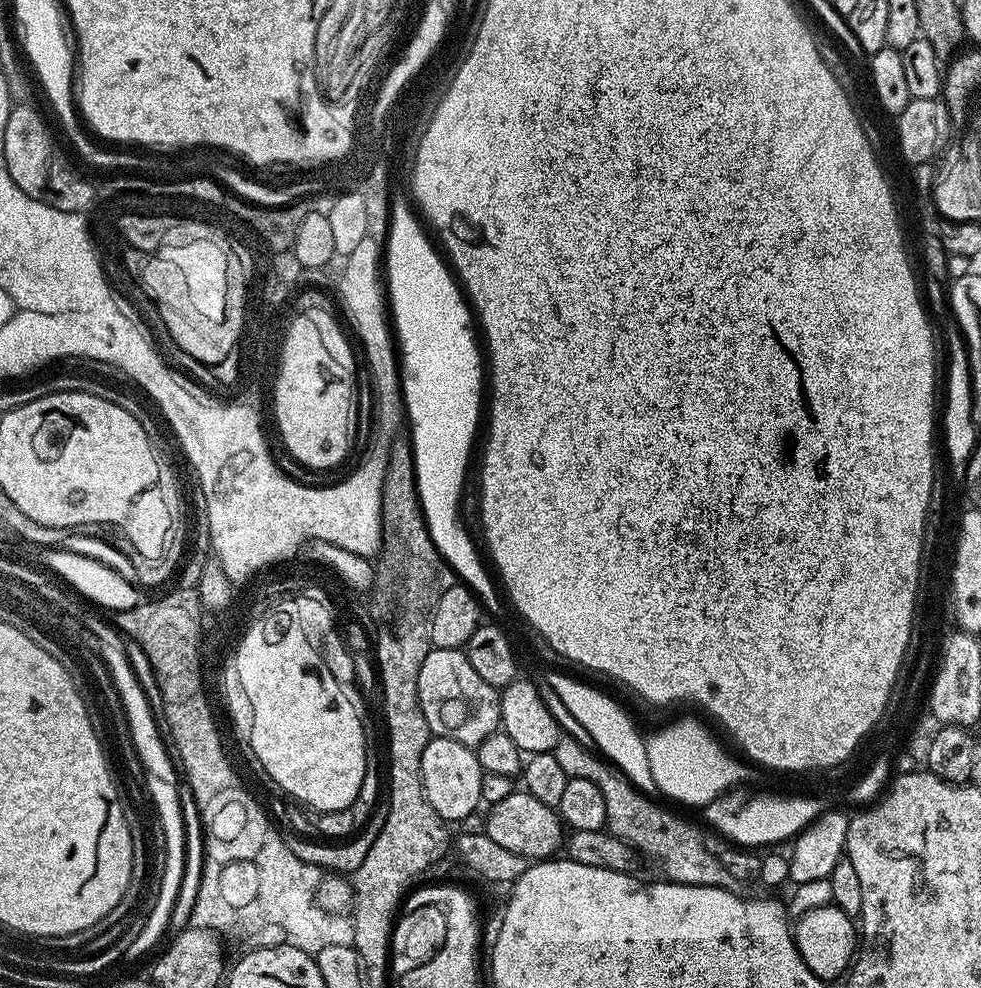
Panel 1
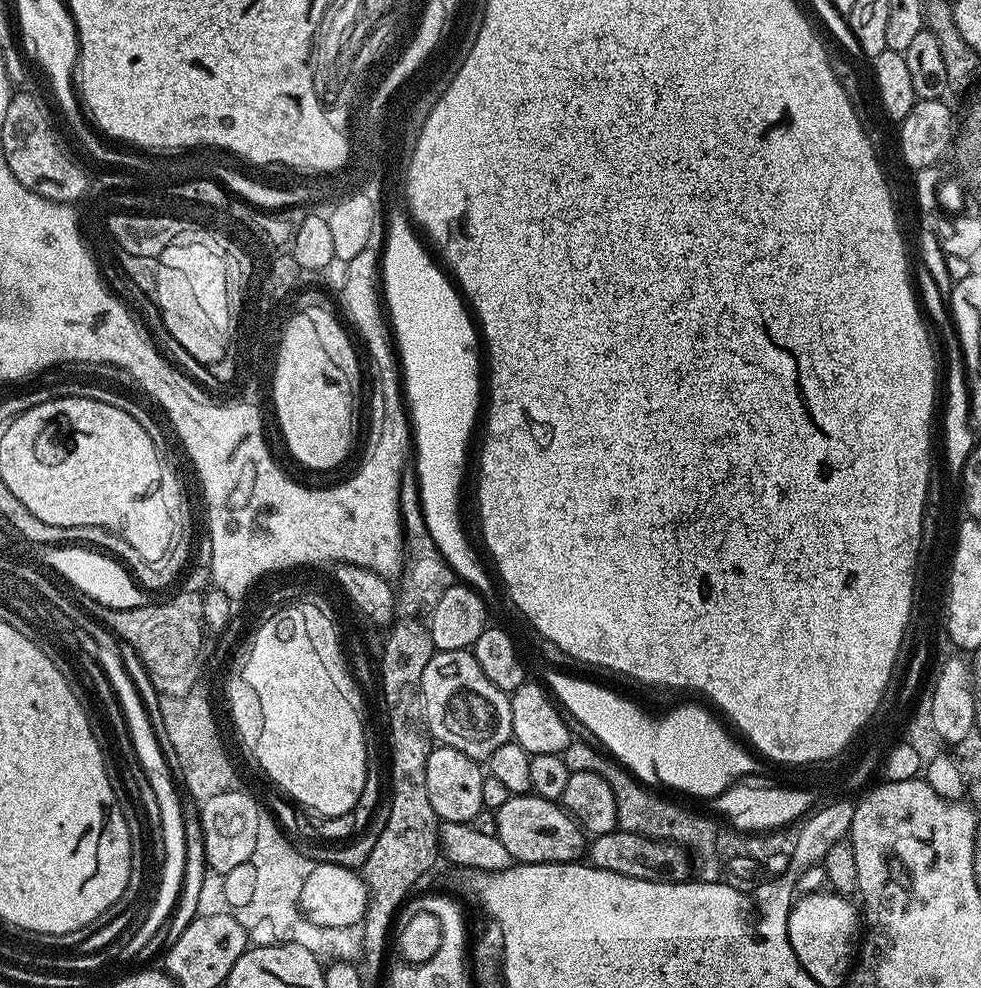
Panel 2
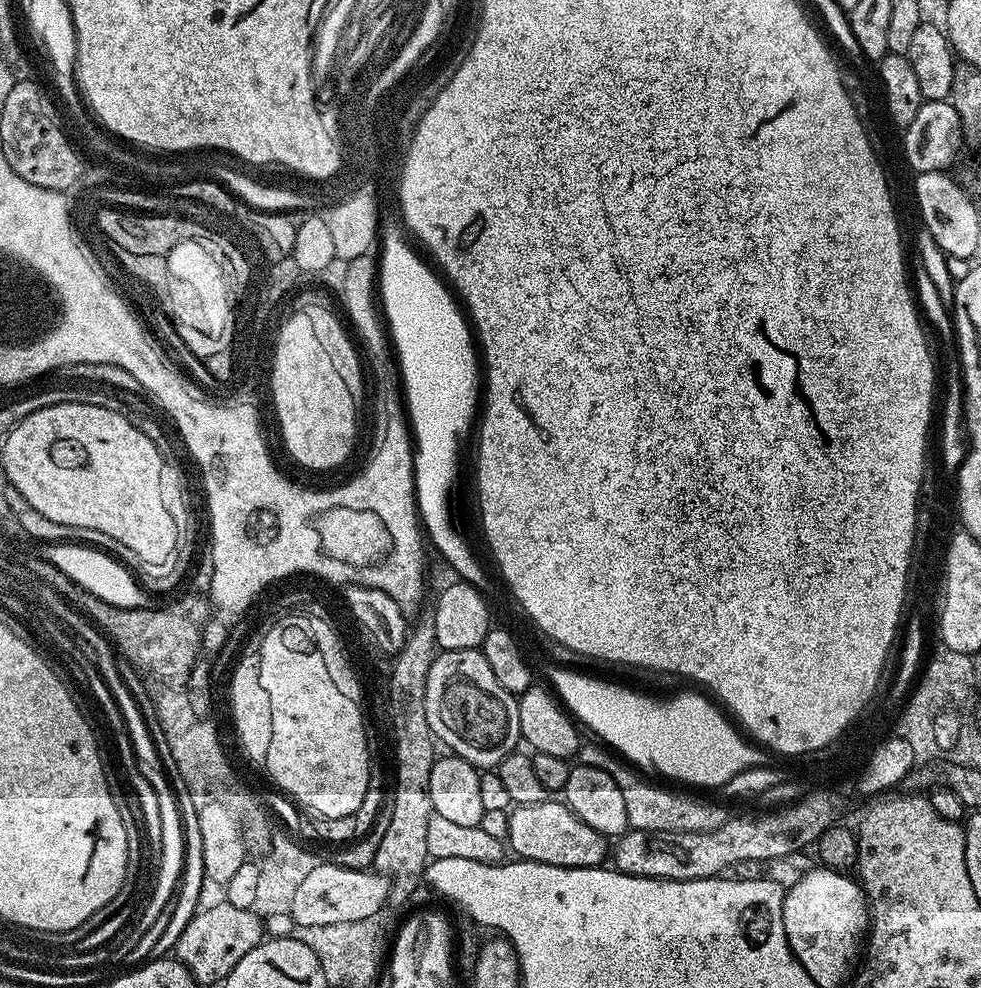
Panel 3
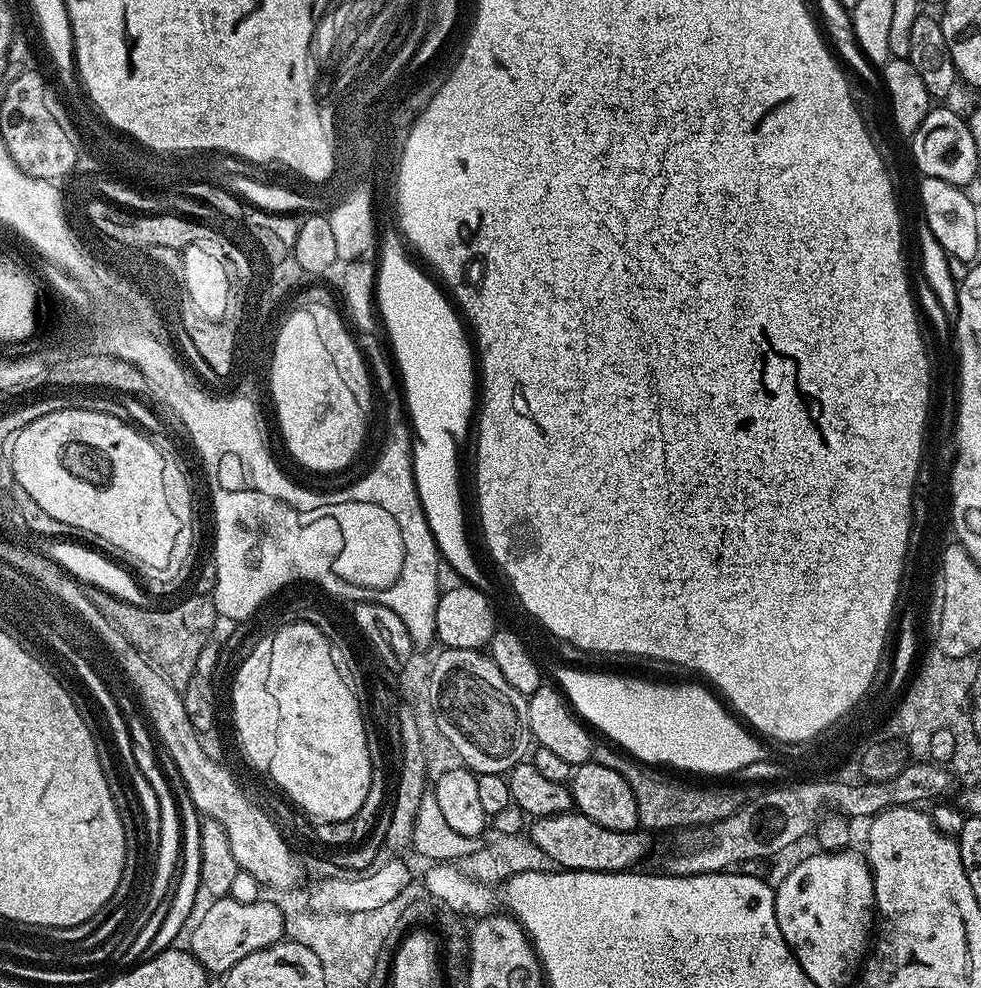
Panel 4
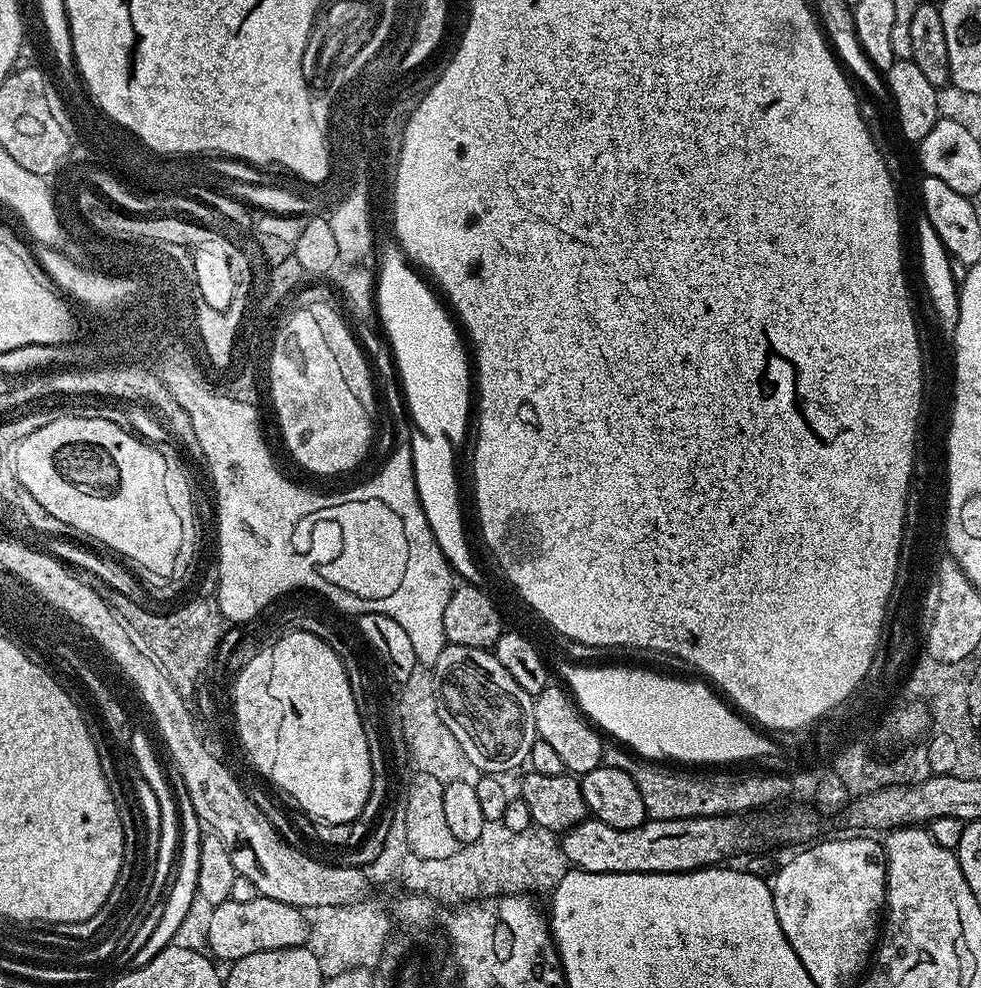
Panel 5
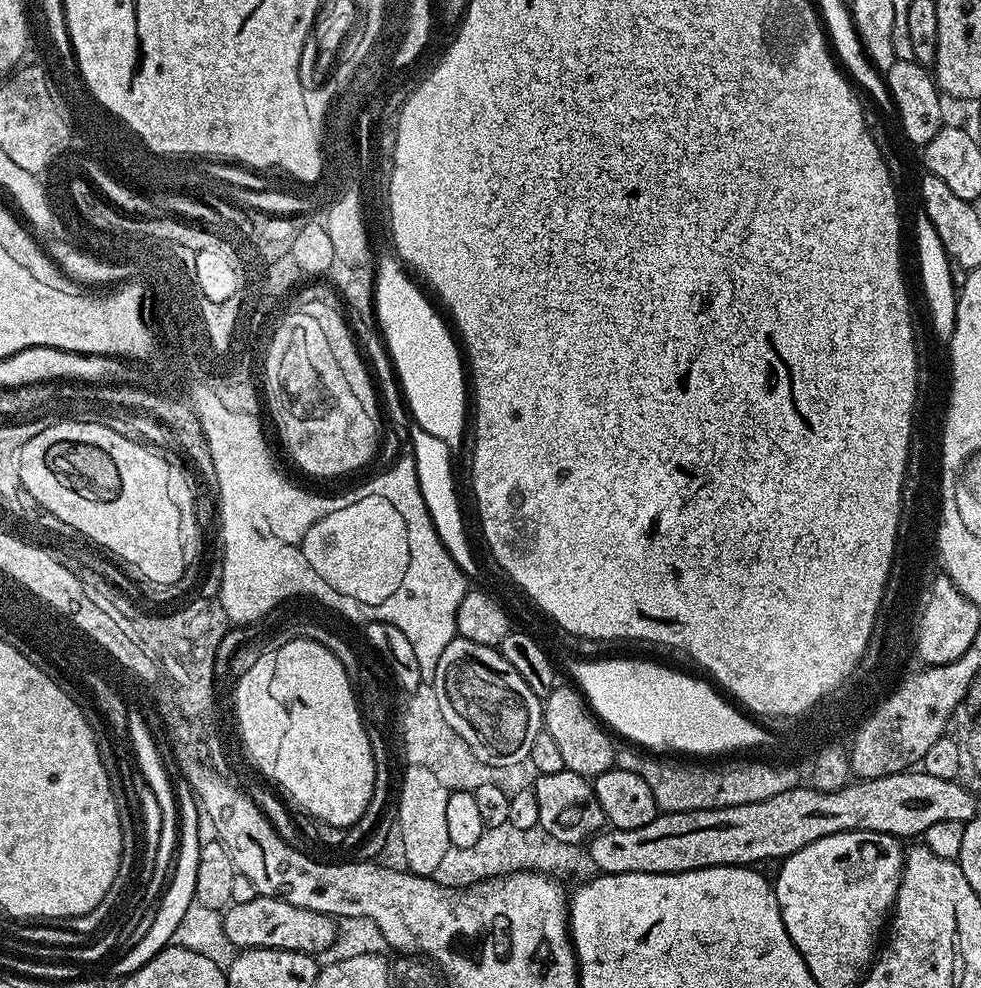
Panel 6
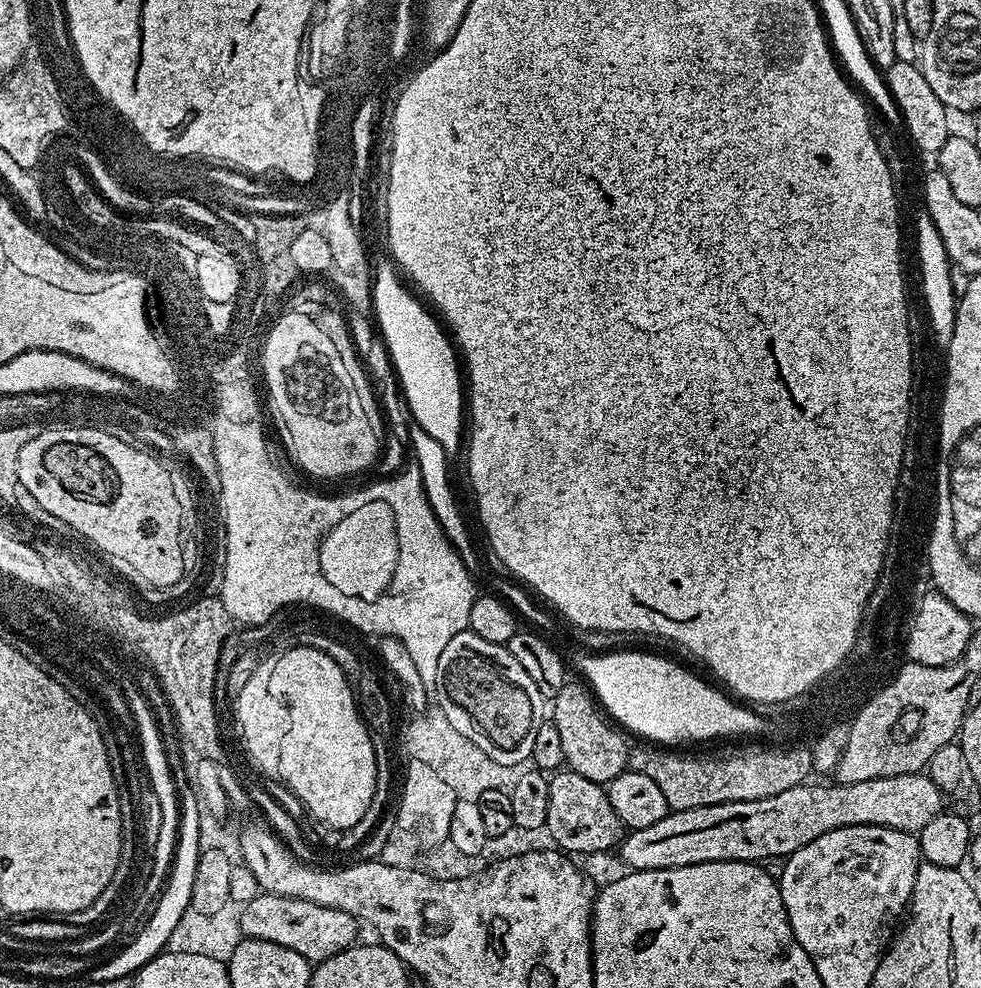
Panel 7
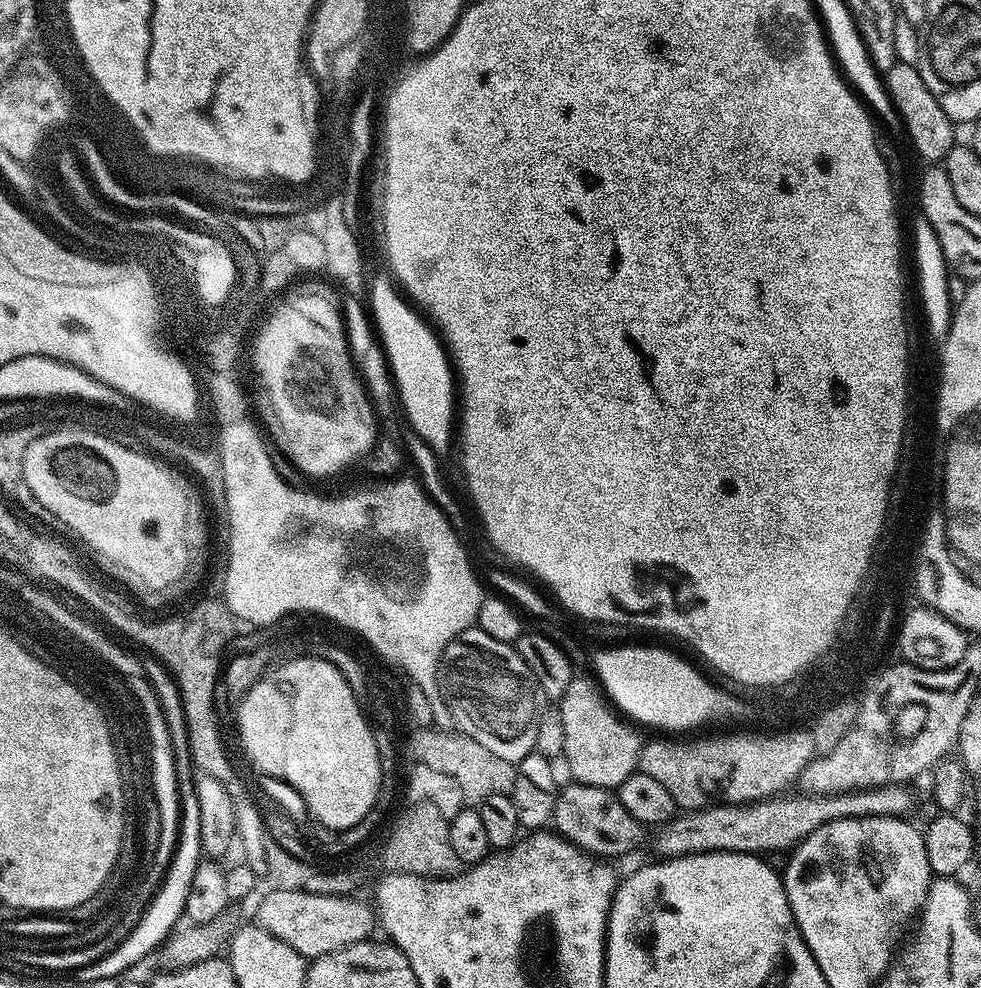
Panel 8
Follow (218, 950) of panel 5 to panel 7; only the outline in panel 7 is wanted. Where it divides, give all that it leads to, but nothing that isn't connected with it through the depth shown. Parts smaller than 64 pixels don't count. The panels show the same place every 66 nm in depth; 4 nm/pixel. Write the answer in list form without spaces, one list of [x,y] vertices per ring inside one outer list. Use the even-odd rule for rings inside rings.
[[[259,894],[248,904],[239,909],[240,928],[243,935],[250,940],[265,940],[274,942],[278,946],[286,946],[286,950],[298,950],[302,958],[309,962],[319,962],[338,954],[342,950],[353,947],[357,943],[356,917],[346,914],[346,910],[334,910],[330,906],[318,906],[318,902],[306,902],[302,898],[290,898],[289,896],[274,896],[271,894]]]

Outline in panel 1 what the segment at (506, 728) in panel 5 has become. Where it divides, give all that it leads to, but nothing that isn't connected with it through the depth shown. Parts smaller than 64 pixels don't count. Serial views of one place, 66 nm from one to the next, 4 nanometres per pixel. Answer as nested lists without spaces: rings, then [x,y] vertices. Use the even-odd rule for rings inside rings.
[[[433,647],[418,670],[418,702],[432,736],[445,736],[475,749],[500,728],[500,692],[470,666],[467,651]]]

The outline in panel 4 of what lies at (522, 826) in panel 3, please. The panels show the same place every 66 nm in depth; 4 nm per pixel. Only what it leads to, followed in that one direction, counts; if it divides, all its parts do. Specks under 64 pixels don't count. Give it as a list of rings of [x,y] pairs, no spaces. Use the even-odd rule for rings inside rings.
[[[563,812],[557,816],[541,816],[530,824],[530,837],[548,856],[553,865],[569,872],[626,872],[629,871],[652,848],[652,840],[647,831],[619,832],[606,830],[598,822],[590,822],[581,812]]]

